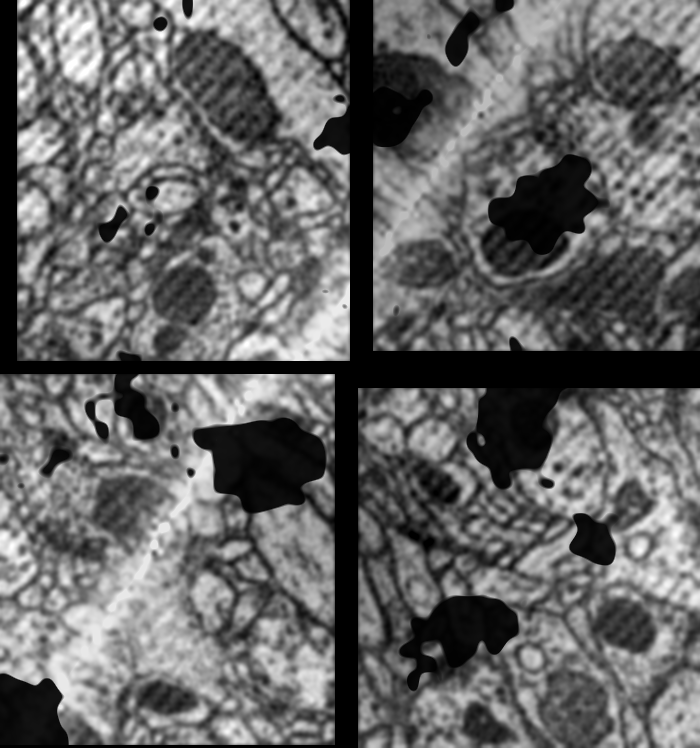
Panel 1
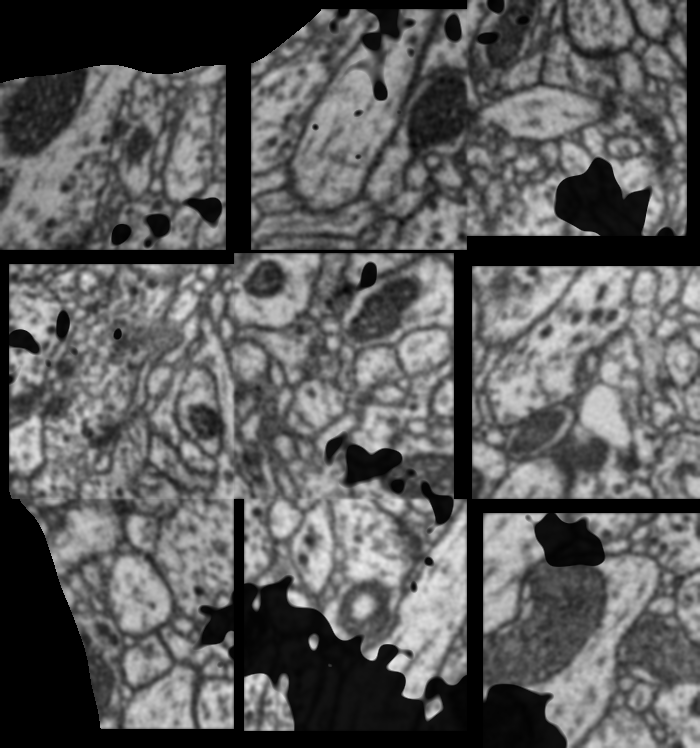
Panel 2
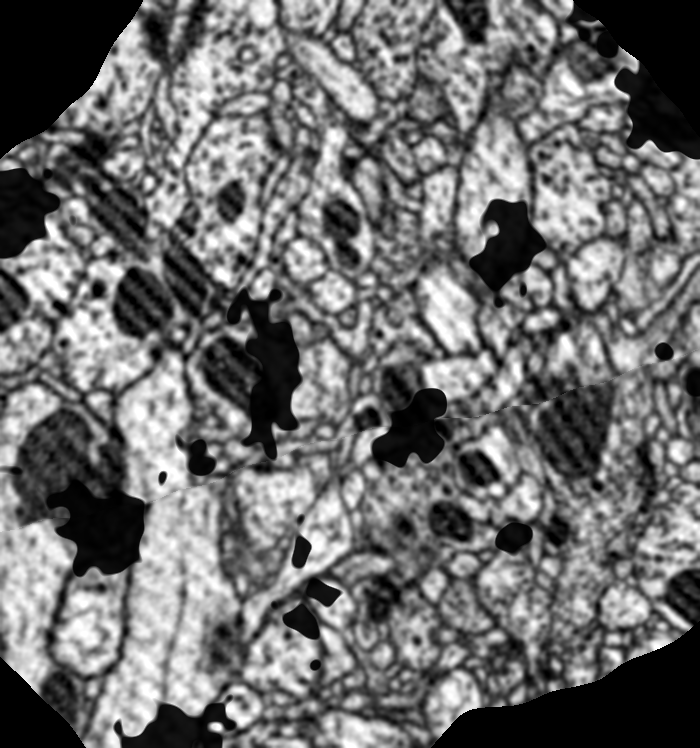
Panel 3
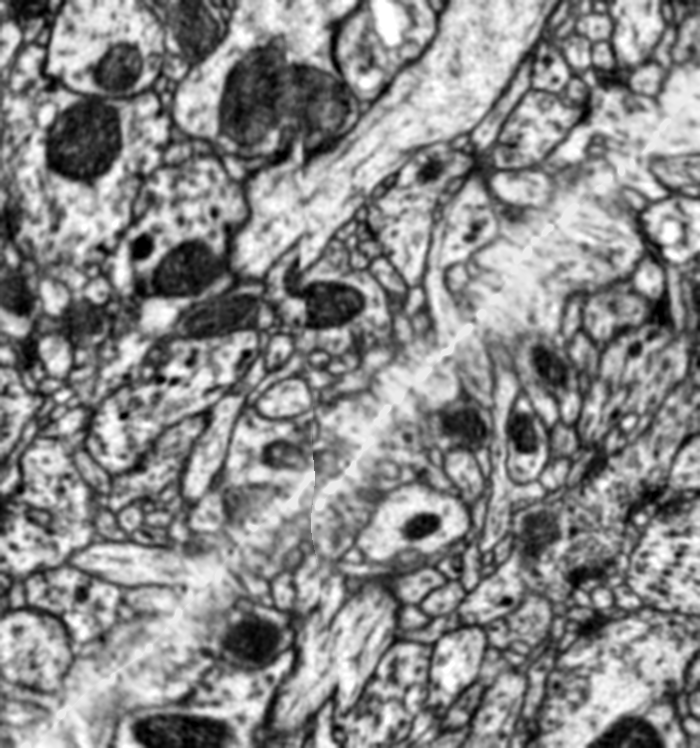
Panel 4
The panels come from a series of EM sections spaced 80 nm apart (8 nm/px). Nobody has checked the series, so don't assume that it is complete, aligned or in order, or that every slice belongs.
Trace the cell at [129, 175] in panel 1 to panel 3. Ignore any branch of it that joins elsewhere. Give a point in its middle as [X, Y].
[285, 656]

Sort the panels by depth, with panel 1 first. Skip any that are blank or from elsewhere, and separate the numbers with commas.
1, 3, 4, 2

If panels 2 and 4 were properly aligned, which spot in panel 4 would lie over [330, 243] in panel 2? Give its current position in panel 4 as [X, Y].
[372, 566]

